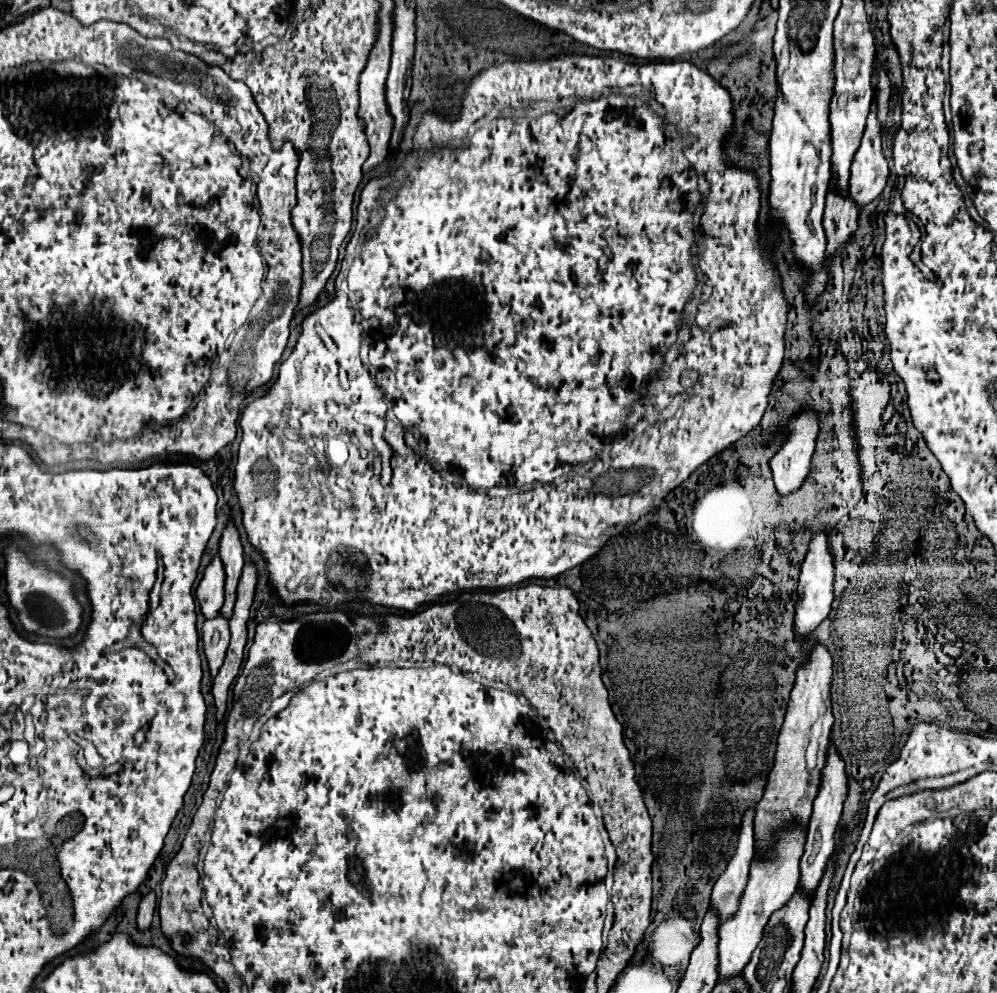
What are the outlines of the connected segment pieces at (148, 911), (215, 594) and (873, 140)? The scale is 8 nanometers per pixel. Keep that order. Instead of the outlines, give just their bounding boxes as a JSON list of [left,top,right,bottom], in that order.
[[138,891,156,929],[196,555,224,619],[850,97,888,205]]

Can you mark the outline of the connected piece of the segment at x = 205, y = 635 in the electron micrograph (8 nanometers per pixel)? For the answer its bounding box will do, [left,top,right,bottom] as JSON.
[202,613,230,677]

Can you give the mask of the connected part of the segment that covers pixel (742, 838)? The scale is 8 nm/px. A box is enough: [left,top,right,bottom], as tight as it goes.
[712,807,754,923]

